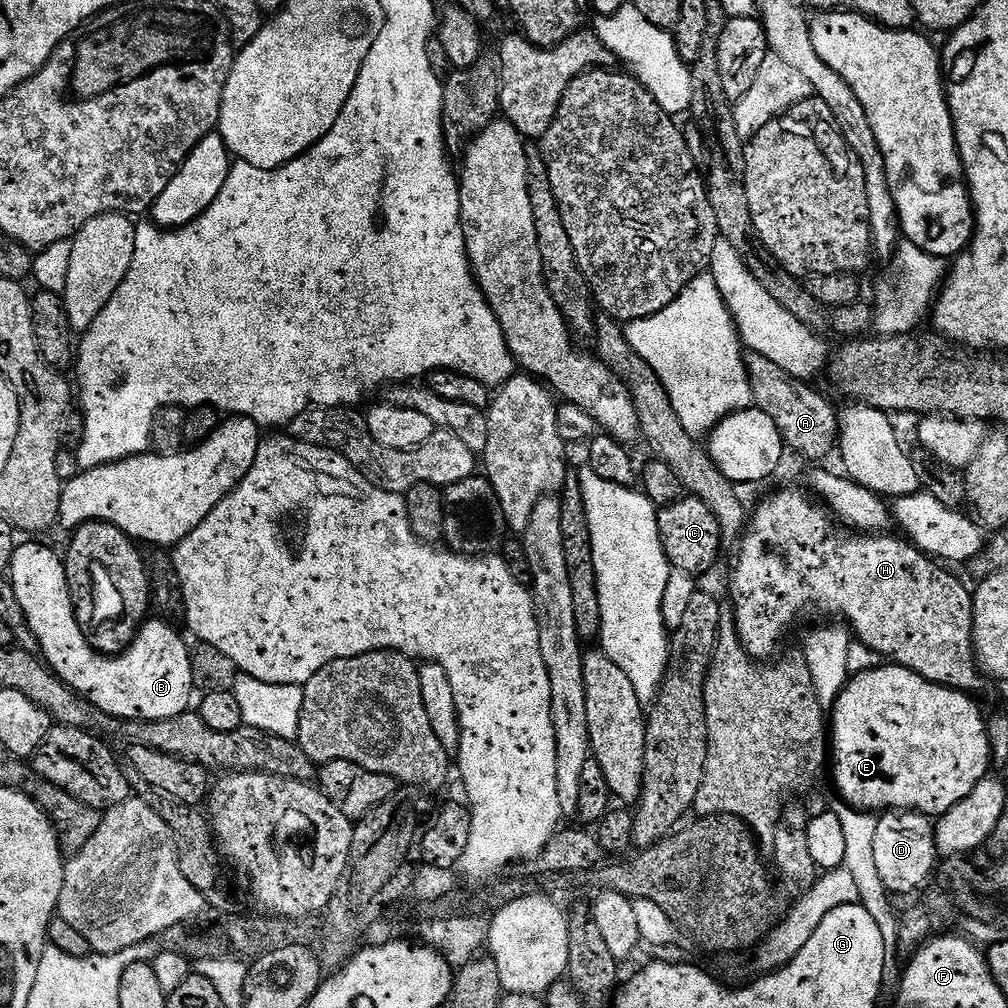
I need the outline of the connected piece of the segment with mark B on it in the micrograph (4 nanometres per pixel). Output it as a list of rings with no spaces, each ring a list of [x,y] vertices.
[[[17,543],[12,555],[10,579],[14,594],[18,594],[18,606],[22,606],[22,614],[26,614],[26,622],[36,636],[36,643],[43,659],[49,668],[64,681],[68,687],[80,693],[98,710],[111,716],[117,716],[125,722],[129,720],[161,720],[174,718],[178,714],[189,711],[194,693],[192,675],[190,674],[189,645],[175,632],[173,625],[163,618],[145,619],[139,632],[131,644],[119,654],[95,652],[86,642],[82,630],[76,621],[76,611],[72,608],[72,599],[68,589],[68,579],[64,569],[61,553],[47,548],[44,544]]]

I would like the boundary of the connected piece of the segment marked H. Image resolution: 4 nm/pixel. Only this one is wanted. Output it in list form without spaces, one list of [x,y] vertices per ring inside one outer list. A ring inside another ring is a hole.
[[[788,488],[785,492],[776,492],[773,496],[766,497],[753,512],[751,509],[750,523],[739,537],[738,543],[740,545],[736,548],[736,557],[732,560],[732,573],[728,576],[728,592],[732,595],[730,611],[732,619],[736,622],[736,633],[740,639],[740,645],[748,651],[748,655],[757,662],[771,661],[781,651],[780,639],[791,630],[796,615],[799,612],[806,611],[808,607],[812,607],[817,608],[820,612],[833,612],[836,616],[844,615],[848,619],[849,626],[847,625],[847,627],[854,633],[855,639],[867,646],[870,651],[876,651],[885,661],[900,664],[903,668],[910,669],[914,674],[918,674],[930,682],[941,684],[947,688],[954,688],[958,692],[977,694],[976,692],[982,691],[986,676],[977,661],[976,647],[972,645],[974,610],[972,609],[973,593],[970,588],[967,588],[954,573],[947,572],[944,569],[947,567],[943,563],[937,562],[927,552],[921,552],[915,544],[907,539],[901,538],[899,540],[896,536],[884,536],[888,534],[849,534],[847,531],[844,531],[845,533],[840,532],[841,525],[834,519],[831,511],[823,503],[813,499],[807,491],[804,492],[799,492],[796,488]]]

